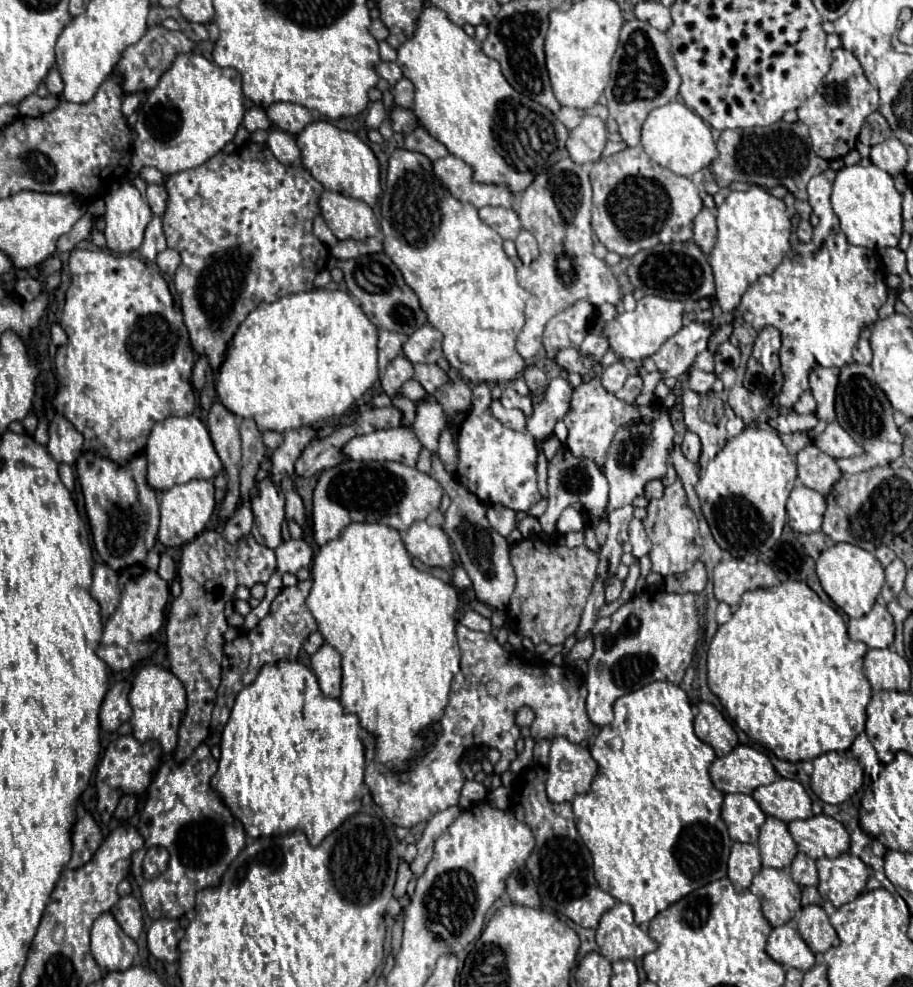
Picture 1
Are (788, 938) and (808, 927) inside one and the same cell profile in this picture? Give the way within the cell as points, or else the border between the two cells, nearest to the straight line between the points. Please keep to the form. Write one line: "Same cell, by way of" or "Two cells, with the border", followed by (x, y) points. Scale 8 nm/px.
Two cells, with the border (793, 924), (809, 946), (809, 949), (818, 956)

